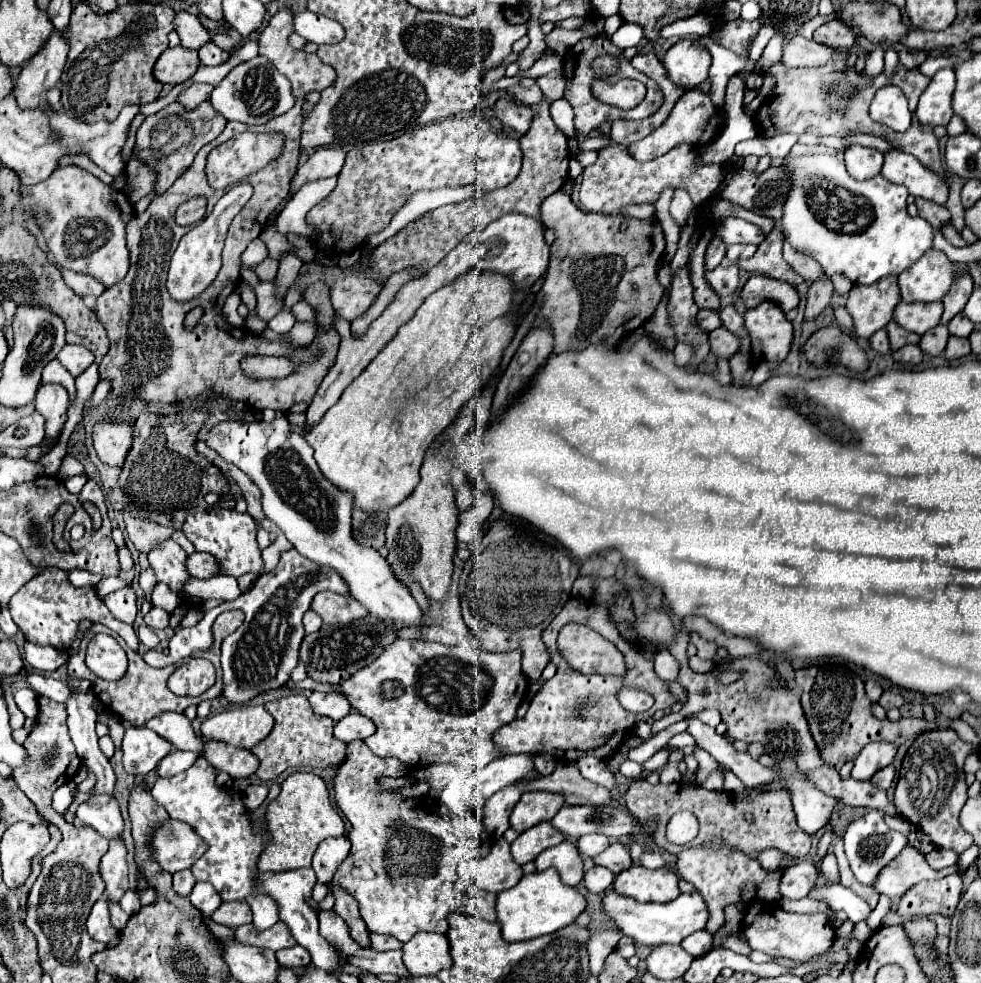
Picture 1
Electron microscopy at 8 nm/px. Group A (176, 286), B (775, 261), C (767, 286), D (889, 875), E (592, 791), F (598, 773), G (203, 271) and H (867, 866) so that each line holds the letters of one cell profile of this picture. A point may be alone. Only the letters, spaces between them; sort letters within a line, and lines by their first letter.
A G
B
C
D
E
F
H

